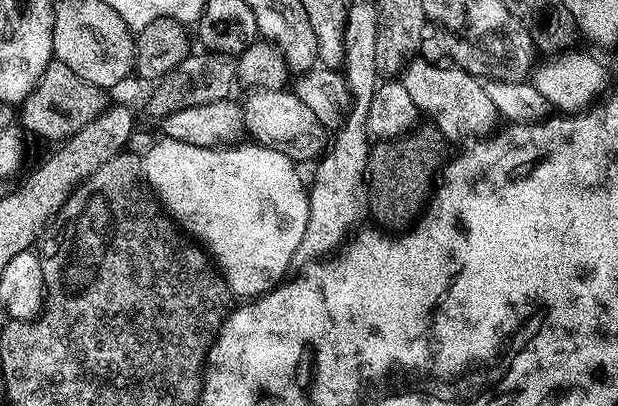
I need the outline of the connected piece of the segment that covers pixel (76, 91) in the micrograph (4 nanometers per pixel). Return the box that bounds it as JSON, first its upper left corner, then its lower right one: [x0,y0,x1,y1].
[20,59,108,143]

